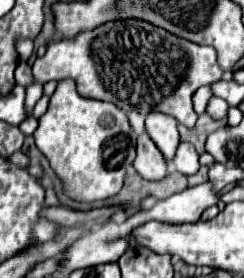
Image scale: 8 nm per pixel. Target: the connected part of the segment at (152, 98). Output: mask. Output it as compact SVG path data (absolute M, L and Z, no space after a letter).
M138 18L110 20L74 38L50 42L46 54L34 62L32 72L36 82L26 88L28 112L32 112L32 106L38 102L44 82L72 78L76 80L78 94L84 98L108 100L126 112L136 108L144 116L158 106L158 112L174 116L188 128L194 128L196 122L190 100L192 94L202 84L218 82L224 74L212 46L194 44Z

